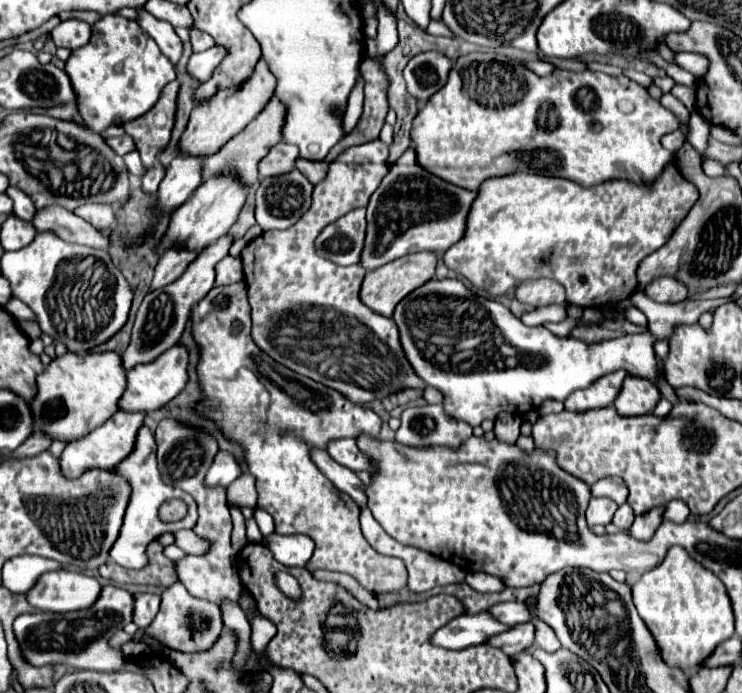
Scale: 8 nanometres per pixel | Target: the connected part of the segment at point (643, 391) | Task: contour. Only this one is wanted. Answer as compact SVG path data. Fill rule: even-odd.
M626 377L616 399L618 415L646 415L660 401L660 391L654 381L642 377Z

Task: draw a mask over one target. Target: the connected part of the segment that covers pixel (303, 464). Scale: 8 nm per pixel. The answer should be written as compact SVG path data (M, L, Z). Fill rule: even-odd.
M234 283L228 287L214 287L194 309L192 309L192 323L194 323L194 339L202 347L202 359L198 365L198 377L202 383L202 391L208 401L198 407L204 415L212 417L226 437L242 443L246 447L246 463L248 471L256 477L258 489L258 507L268 511L274 517L276 533L280 535L308 535L314 539L316 549L306 565L308 571L314 569L328 569L328 571L342 571L352 575L366 587L370 593L378 595L384 591L392 591L396 586L401 589L406 586L408 573L402 560L394 557L384 557L376 553L368 541L364 539L358 523L360 507L340 493L310 461L308 451L310 447L326 447L332 439L342 437L358 437L362 431L378 437L380 431L380 417L364 409L356 403L344 399L338 391L332 391L312 379L306 379L288 367L276 363L268 357L250 337L250 305L246 301L246 283Z

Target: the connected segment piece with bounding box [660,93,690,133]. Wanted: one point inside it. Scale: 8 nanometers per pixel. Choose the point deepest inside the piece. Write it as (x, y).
(669, 101)

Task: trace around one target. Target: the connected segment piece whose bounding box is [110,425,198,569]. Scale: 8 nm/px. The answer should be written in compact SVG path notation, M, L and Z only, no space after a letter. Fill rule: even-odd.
M144 425L138 433L138 439L136 439L136 447L134 451L116 467L116 473L120 473L122 477L126 477L132 485L132 497L130 497L130 505L126 509L126 515L124 515L124 525L122 525L122 531L120 531L120 537L118 541L114 543L112 551L110 551L110 557L112 561L116 561L118 565L126 567L126 569L144 569L144 565L148 565L148 555L146 555L146 549L148 545L160 537L162 533L166 531L178 531L178 529L192 529L196 525L196 517L198 517L198 511L196 511L196 501L184 493L182 489L176 489L176 487L170 487L166 485L162 479L160 479L160 471L158 471L158 463L156 463L156 441L154 441L154 435L150 433L150 429ZM168 499L184 499L186 505L188 505L188 515L182 519L182 521L176 521L176 523L162 523L158 519L158 507L168 501Z

